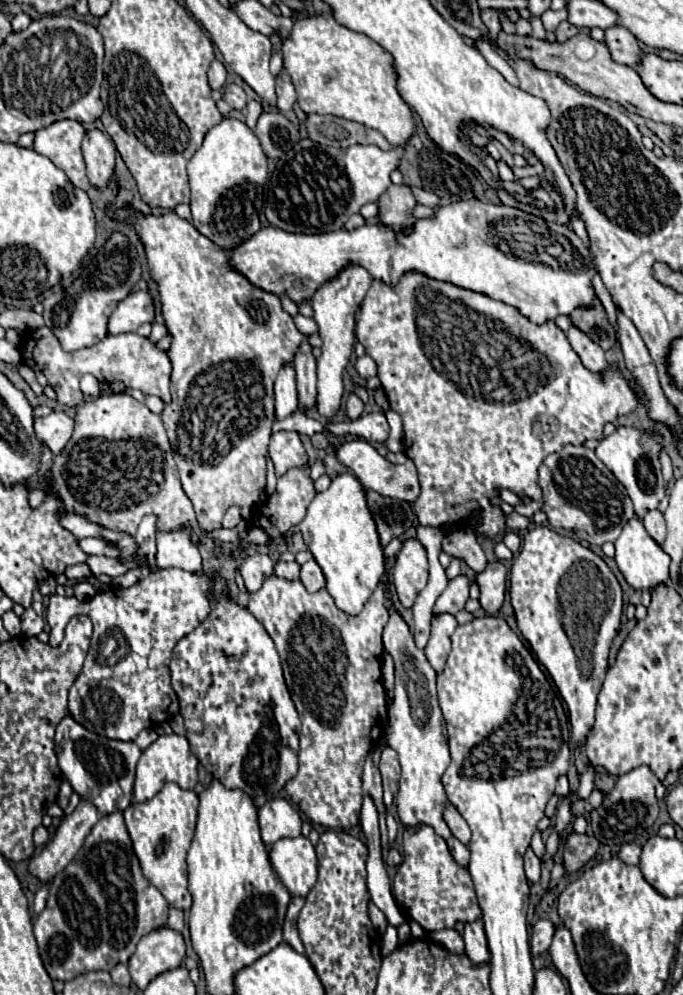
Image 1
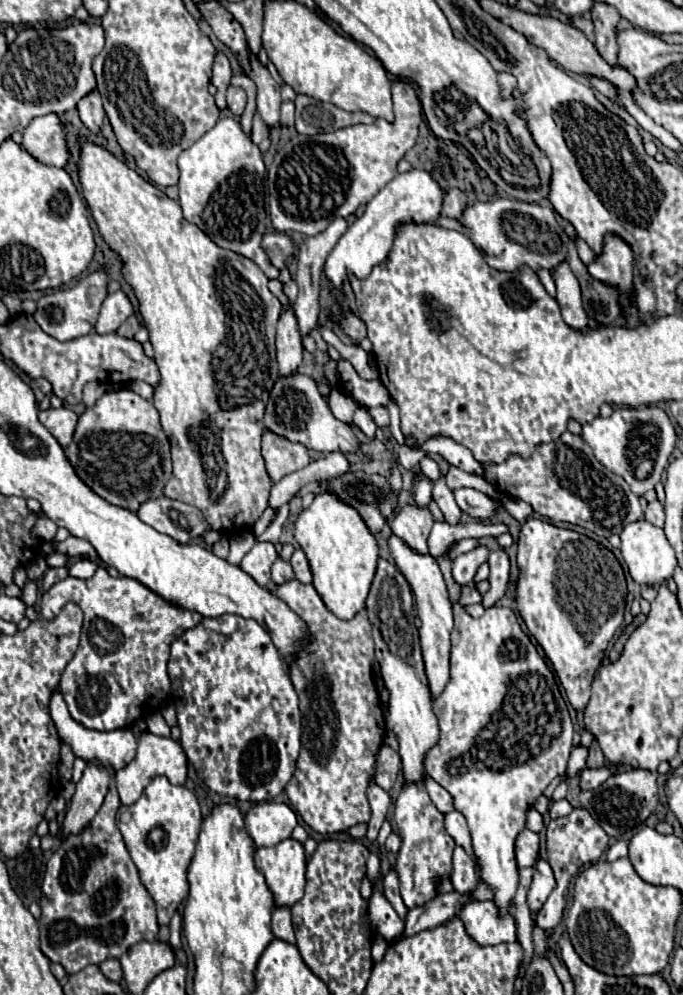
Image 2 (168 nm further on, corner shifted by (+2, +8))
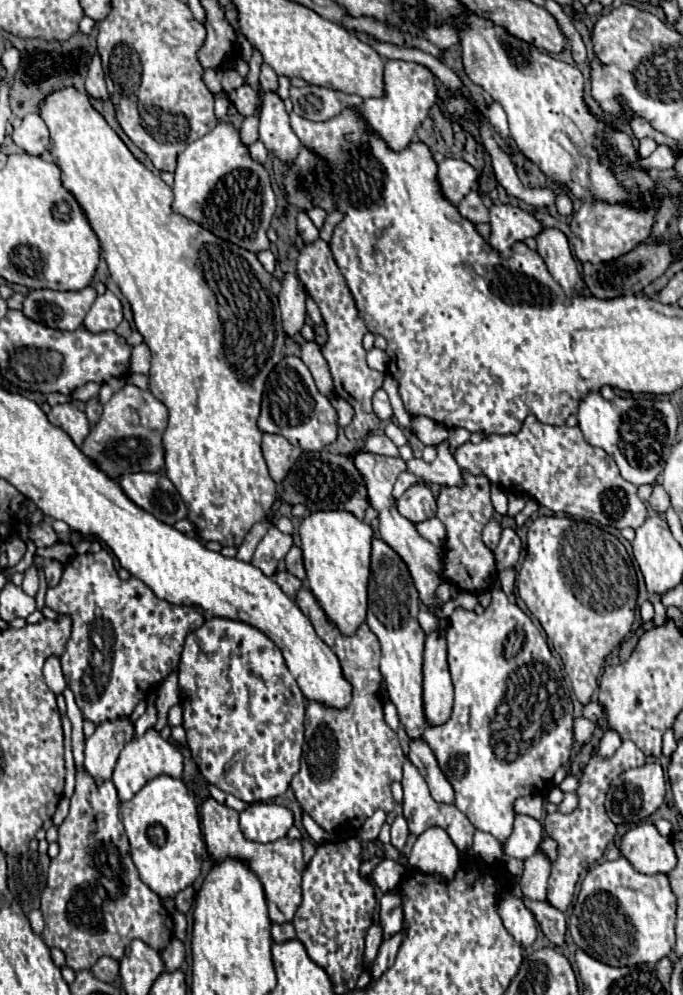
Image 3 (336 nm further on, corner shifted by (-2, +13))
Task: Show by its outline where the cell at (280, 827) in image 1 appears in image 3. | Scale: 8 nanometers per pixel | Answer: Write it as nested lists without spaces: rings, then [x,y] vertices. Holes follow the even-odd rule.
[[[256,802],[240,812],[240,828],[248,840],[276,842],[294,826],[294,814],[284,804]]]

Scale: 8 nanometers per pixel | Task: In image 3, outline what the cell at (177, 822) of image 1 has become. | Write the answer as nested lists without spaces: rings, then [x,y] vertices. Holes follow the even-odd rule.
[[[166,774],[154,778],[132,800],[120,804],[120,820],[142,882],[162,900],[174,898],[198,878],[206,844],[200,830],[196,796],[182,780]]]

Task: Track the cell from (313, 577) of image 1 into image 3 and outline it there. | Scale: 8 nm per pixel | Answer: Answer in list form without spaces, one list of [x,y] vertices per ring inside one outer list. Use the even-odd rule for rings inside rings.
[[[292,546],[290,552],[286,554],[286,570],[292,572],[300,580],[306,578],[306,570],[304,570],[304,562],[302,562],[302,550],[298,546]]]

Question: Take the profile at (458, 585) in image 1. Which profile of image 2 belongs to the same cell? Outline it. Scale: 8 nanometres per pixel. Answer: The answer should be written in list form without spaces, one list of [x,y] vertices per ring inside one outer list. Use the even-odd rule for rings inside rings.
[[[480,545],[474,551],[468,551],[468,553],[460,555],[460,557],[456,557],[454,563],[452,563],[452,575],[454,575],[456,583],[468,585],[474,579],[476,569],[480,567],[480,563],[488,561],[488,555],[490,555],[488,547]]]

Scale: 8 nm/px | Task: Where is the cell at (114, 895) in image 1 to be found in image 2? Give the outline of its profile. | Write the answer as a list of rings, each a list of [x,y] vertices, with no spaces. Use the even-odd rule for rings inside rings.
[[[112,785],[88,827],[82,833],[64,837],[46,865],[40,899],[42,953],[50,961],[60,963],[68,975],[88,965],[100,965],[110,957],[118,959],[134,943],[154,941],[158,937],[154,901],[142,887],[138,869],[116,827],[118,807],[120,799]],[[70,921],[80,929],[80,935],[74,939]]]

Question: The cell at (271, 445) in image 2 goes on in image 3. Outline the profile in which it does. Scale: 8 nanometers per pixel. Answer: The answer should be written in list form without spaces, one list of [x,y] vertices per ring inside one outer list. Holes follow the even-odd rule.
[[[264,434],[262,440],[262,452],[270,470],[270,476],[276,484],[282,484],[282,478],[290,472],[294,462],[300,458],[302,448],[290,444],[286,438],[278,434]]]

